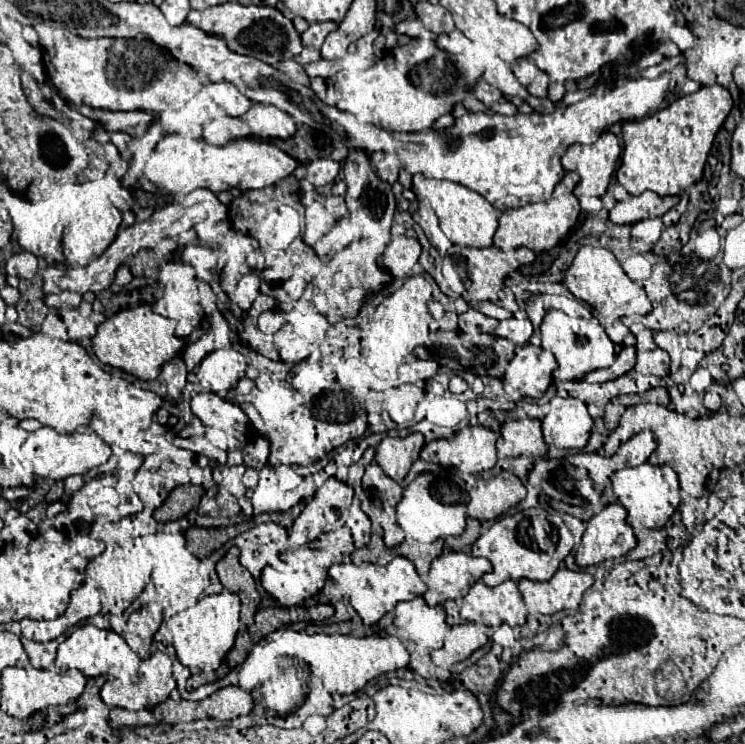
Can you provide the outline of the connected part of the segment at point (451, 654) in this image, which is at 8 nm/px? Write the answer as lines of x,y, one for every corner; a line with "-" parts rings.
474,623
452,625
446,633
444,645
440,649
432,651
430,657
432,657
434,665
448,669
454,663
466,659
472,651
476,651
484,643
486,643
486,635
478,625
474,625

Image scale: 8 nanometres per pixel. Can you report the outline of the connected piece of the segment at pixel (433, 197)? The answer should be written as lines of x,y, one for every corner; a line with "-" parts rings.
414,175
414,189
418,189
418,195
434,209
440,229
448,235
448,239
454,245
460,247
490,247
492,235
498,227
498,215
496,209
476,191
442,179
426,179
422,175

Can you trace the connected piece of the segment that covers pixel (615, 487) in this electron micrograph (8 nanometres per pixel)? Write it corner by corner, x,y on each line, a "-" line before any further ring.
642,463
638,467
624,467
616,471
612,477
612,491
618,499
618,503
628,511
626,523
632,529
658,529
662,527
674,513
674,509
680,505
680,483
678,475
672,471
672,467
662,465
648,465

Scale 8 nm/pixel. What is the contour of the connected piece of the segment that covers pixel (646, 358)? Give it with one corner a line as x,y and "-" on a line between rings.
660,349
652,351
636,351
636,367
634,371
642,375
656,375
666,377
668,375
668,355

